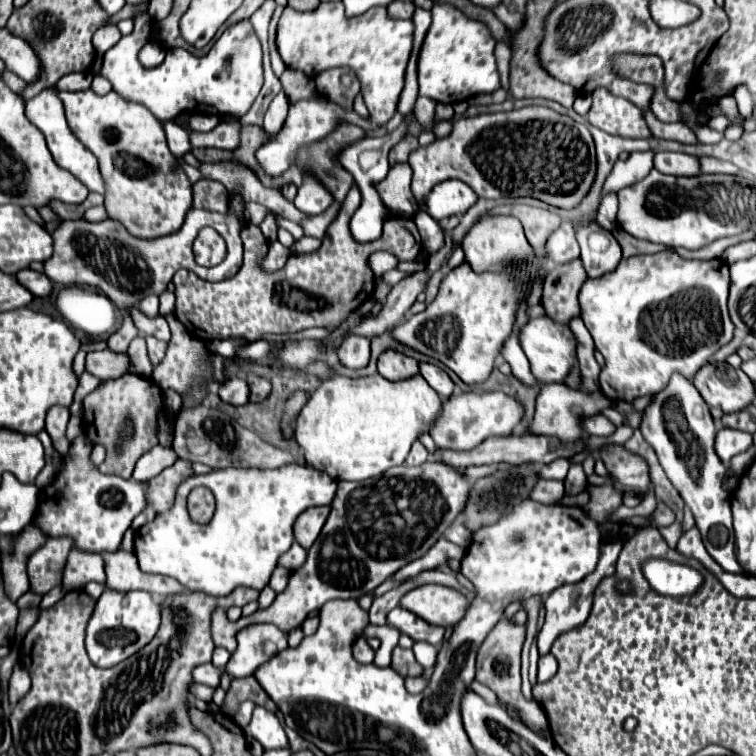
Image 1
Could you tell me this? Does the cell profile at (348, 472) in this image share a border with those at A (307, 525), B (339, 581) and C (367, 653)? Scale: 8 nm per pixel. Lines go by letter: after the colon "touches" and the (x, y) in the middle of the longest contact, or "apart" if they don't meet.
A: apart
B: touches (371, 477)
C: apart

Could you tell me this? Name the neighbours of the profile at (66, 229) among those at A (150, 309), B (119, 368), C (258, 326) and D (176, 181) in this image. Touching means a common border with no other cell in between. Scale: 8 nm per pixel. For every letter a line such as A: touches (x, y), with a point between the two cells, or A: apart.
A: touches (147, 296)
B: touches (116, 352)
C: touches (222, 279)
D: touches (150, 237)

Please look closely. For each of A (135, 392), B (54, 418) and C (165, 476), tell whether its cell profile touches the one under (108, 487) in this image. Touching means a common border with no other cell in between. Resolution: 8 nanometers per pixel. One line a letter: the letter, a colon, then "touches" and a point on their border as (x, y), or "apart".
A: touches (111, 473)
B: touches (68, 451)
C: touches (143, 509)

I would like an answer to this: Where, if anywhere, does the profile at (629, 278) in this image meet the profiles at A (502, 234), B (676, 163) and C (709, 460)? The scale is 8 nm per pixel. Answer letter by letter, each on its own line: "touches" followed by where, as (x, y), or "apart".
A: apart
B: apart
C: touches (669, 380)

